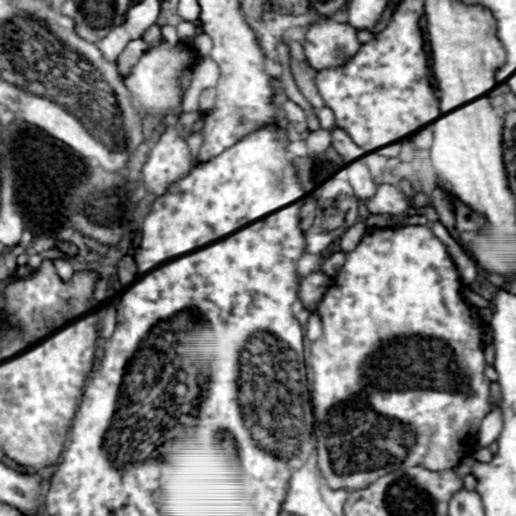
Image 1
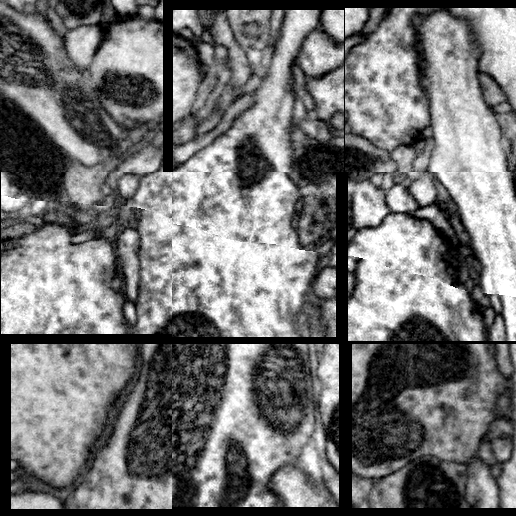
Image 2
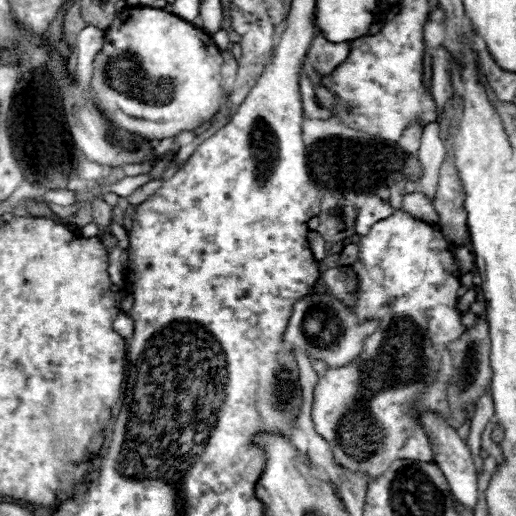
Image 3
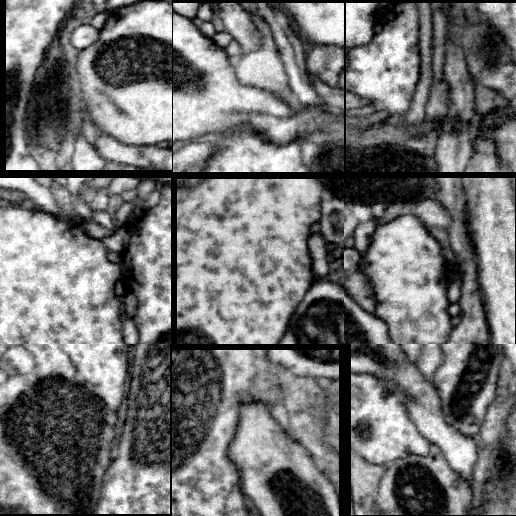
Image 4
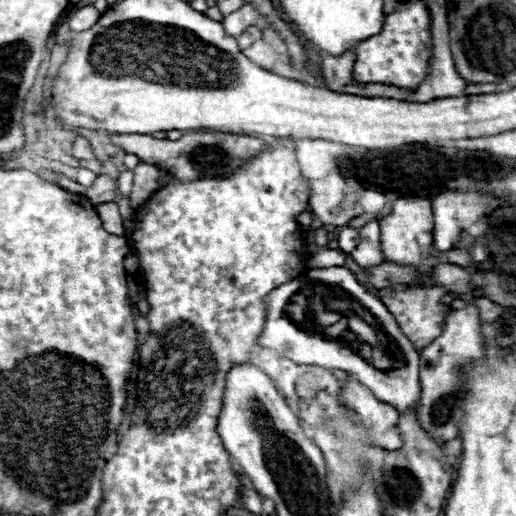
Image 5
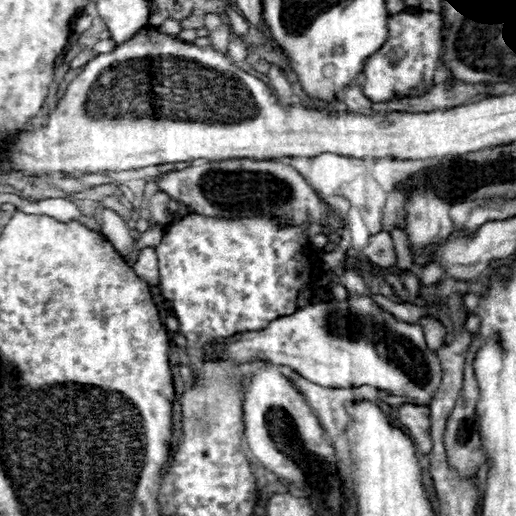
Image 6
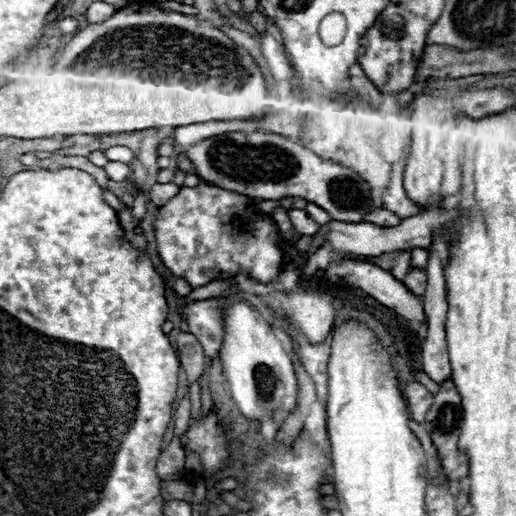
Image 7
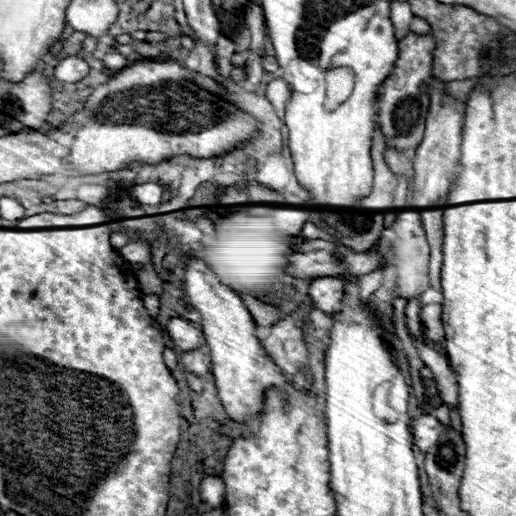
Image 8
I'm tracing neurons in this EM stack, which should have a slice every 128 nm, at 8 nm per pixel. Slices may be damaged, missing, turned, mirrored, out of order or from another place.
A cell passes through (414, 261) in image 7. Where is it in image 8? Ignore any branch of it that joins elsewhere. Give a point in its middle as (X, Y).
(413, 310)

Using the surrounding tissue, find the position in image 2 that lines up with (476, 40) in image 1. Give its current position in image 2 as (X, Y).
(463, 38)

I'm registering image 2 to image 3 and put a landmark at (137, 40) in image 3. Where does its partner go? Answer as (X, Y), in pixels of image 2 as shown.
(119, 38)

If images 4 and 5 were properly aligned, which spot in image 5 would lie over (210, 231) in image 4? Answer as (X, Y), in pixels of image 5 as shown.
(207, 213)

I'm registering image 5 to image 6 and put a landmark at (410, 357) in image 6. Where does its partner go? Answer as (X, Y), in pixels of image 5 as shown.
(383, 344)

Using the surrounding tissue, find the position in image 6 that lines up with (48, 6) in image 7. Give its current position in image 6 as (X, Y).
(50, 47)

